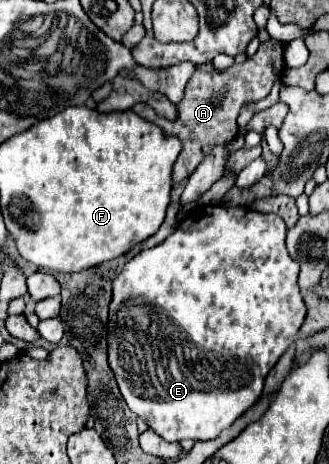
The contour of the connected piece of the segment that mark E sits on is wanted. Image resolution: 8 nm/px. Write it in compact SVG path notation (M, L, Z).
M209 205L199 207L195 213L187 215L179 227L157 247L137 253L125 263L121 273L113 279L113 297L109 305L109 323L107 323L107 359L113 375L117 379L119 391L127 407L141 417L149 429L153 429L165 441L205 441L215 439L223 429L227 429L237 417L241 417L249 407L253 407L263 391L263 381L287 347L295 341L295 335L305 319L307 307L299 293L297 275L299 265L289 257L285 249L285 221L275 213L259 213L251 207L223 207Z

